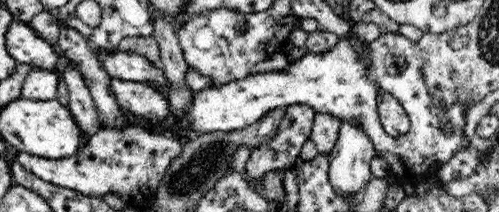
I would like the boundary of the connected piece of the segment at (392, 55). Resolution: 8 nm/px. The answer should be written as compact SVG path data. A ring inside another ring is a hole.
M386 32L372 42L366 42L369 47L367 56L360 56L348 41L348 37L339 37L337 44L329 52L315 54L308 52L299 60L294 61L284 71L270 71L246 76L238 81L211 87L193 93L189 108L184 114L185 120L176 118L171 130L183 131L183 134L194 135L210 134L242 130L251 124L257 123L264 114L279 107L291 105L307 105L314 108L317 113L327 113L335 116L342 122L359 122L362 124L366 136L373 142L374 151L384 157L389 163L389 172L386 176L388 183L404 188L405 186L418 186L419 184L434 180L439 168L449 162L457 152L463 150L464 128L466 126L467 106L464 102L445 107L435 97L431 97L428 86L422 75L423 59L418 43L403 34ZM387 91L395 97L406 110L411 120L411 129L403 136L393 137L384 130L380 119L379 92Z

